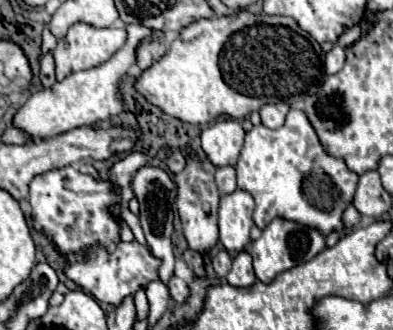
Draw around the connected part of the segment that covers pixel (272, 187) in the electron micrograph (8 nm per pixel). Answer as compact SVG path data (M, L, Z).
M290 109L280 129L258 125L246 133L236 173L238 187L252 193L256 201L254 223L260 229L274 217L284 217L300 221L302 225L312 225L324 235L342 229L340 215L352 201L358 183L358 175L348 171L342 159L334 159L324 151L314 127L298 109Z

